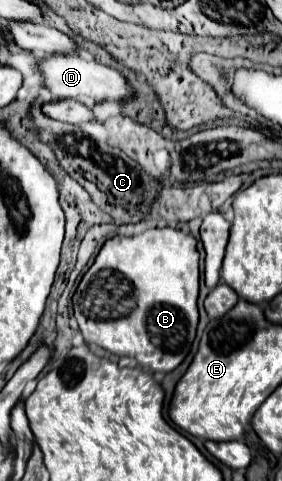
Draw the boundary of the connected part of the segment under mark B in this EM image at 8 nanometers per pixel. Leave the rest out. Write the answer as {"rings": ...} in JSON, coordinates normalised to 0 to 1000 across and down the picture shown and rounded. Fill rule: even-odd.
{"rings":[[[543,474],[472,495],[408,491],[365,507],[330,553],[294,570],[273,595],[273,607],[259,615],[259,644],[287,694],[301,703],[294,715],[316,719],[316,728],[337,740],[394,748],[415,761],[422,761],[415,742],[397,736],[479,744],[500,761],[535,765],[543,771],[507,773],[543,782],[560,773],[621,769],[670,736],[706,669],[699,620],[706,620],[699,499],[635,474]]]}

